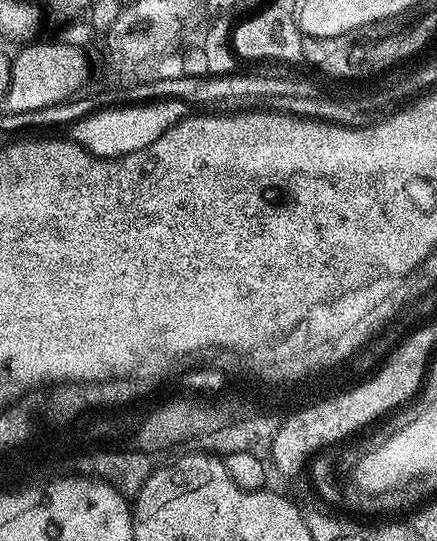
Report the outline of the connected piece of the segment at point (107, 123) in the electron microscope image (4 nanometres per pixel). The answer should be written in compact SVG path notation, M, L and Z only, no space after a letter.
M160 98L159 101L144 102L141 105L113 106L110 109L96 110L88 117L83 117L79 121L72 123L70 127L70 139L82 148L90 151L96 157L118 158L126 154L132 154L134 151L144 150L158 139L159 135L164 135L170 127L183 121L189 116L189 104L182 100L172 98Z

